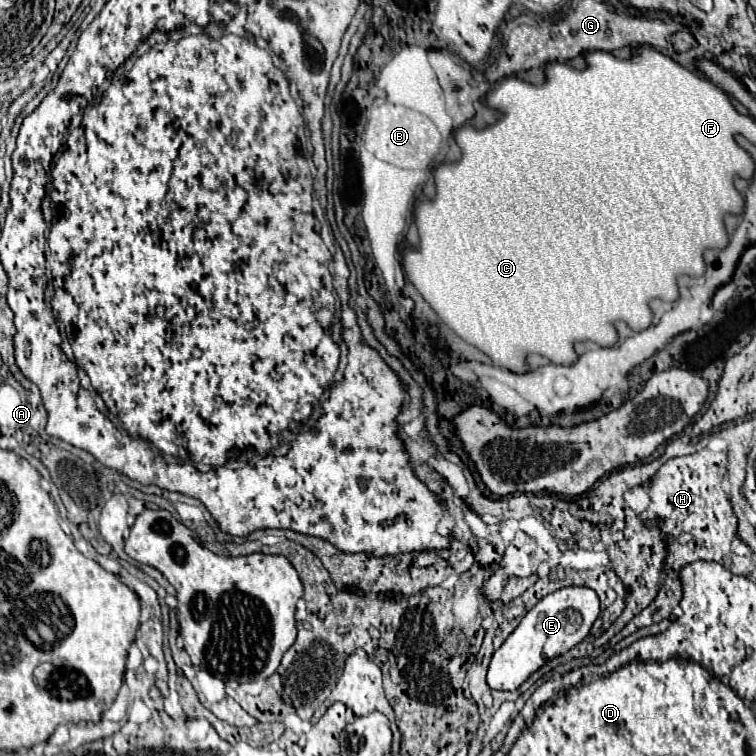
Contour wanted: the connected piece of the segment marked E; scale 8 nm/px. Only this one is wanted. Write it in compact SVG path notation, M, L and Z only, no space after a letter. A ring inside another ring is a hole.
M562 587L546 597L542 597L514 629L514 633L504 641L500 649L494 651L488 667L490 689L516 691L532 673L536 673L546 661L556 659L570 651L574 645L584 641L600 615L600 599L590 587Z

